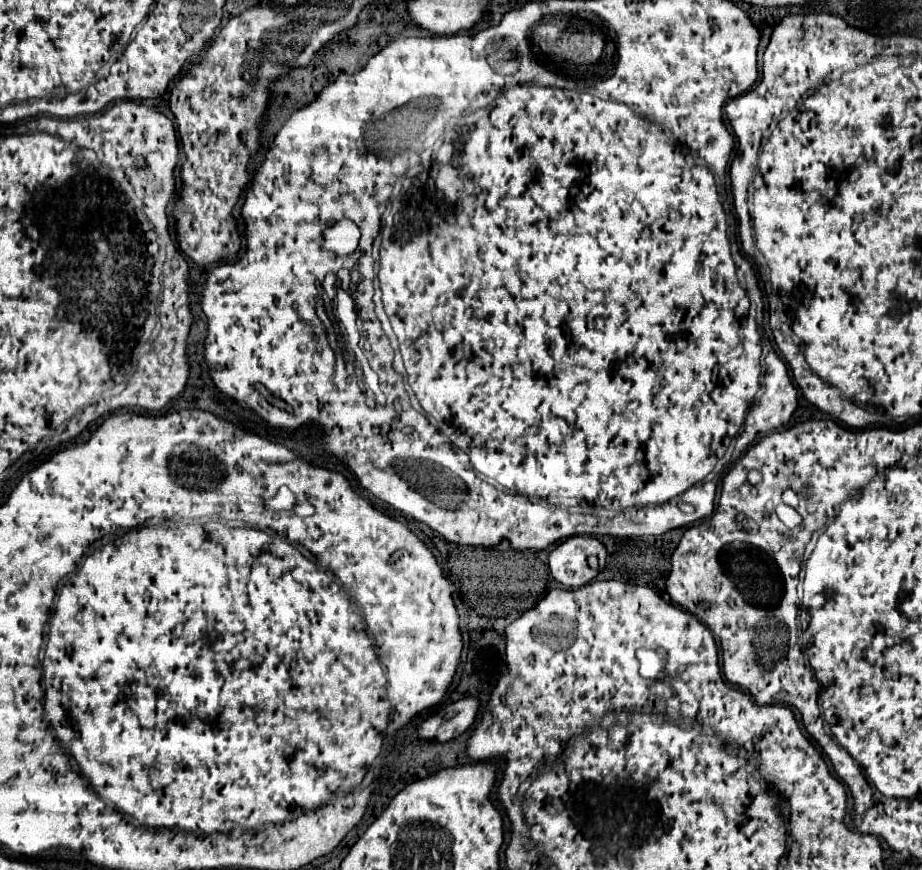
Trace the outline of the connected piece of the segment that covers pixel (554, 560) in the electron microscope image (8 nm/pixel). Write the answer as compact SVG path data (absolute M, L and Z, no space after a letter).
M589 535L569 537L551 551L549 571L559 583L567 587L581 587L597 575L597 571L587 563L587 557L591 555L595 555L601 563L605 561L607 551L599 539Z

